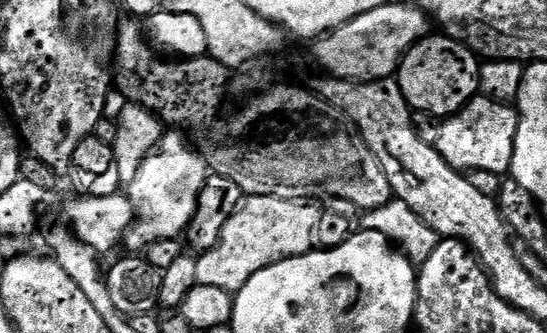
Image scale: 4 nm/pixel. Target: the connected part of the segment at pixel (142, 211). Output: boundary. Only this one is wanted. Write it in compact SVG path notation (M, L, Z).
M170 130L162 137L162 141L149 152L136 174L136 178L128 186L130 205L134 207L134 222L129 232L124 237L124 244L131 253L138 254L150 247L151 244L161 240L177 240L186 231L196 214L196 206L200 198L200 190L204 190L204 182L208 175L208 164L202 160L186 145L186 140L181 131Z

